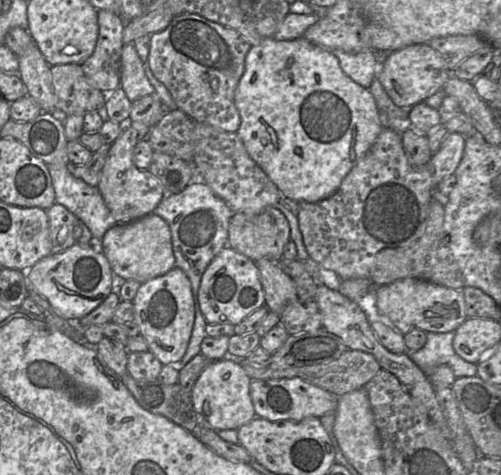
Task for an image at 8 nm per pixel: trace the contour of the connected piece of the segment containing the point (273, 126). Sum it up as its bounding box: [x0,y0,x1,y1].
[234,37,383,203]

